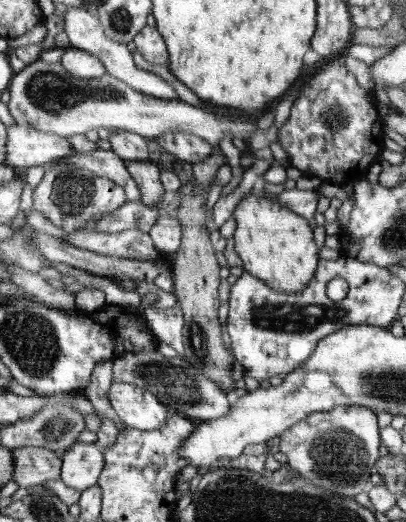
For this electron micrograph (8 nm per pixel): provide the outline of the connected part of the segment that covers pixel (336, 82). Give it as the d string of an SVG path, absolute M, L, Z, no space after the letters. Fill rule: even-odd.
M344 53L335 56L303 87L293 103L290 116L278 129L276 140L287 152L290 166L299 169L306 177L314 175L321 181L329 181L338 186L365 180L367 170L374 162L379 161L379 155L385 149L383 119L378 114L375 99L372 99L369 92L361 89L344 61Z

